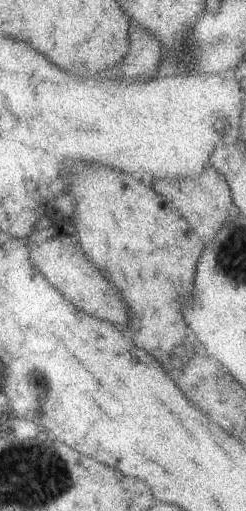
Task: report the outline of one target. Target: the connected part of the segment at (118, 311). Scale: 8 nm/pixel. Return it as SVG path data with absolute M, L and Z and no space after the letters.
M48 231L48 238L40 242L28 241L29 261L62 296L69 300L78 310L93 316L108 320L112 324L126 324L128 316L124 310L124 303L119 294L104 280L102 274L86 260L86 255L80 252L76 244L76 234L64 234Z

